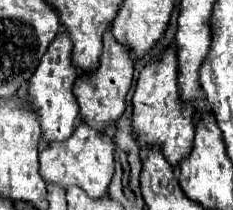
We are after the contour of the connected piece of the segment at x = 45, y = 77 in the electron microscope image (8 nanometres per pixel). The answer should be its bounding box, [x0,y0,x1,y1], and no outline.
[28,32,80,142]

